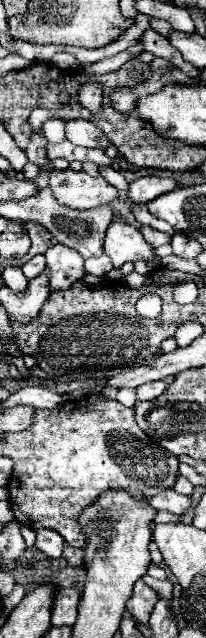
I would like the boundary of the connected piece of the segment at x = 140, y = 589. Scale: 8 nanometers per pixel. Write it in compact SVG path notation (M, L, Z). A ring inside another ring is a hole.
M138 580L134 584L134 590L132 590L130 600L126 602L126 610L134 618L148 622L148 616L152 612L152 604L156 604L156 592L150 586L146 586L142 580Z

